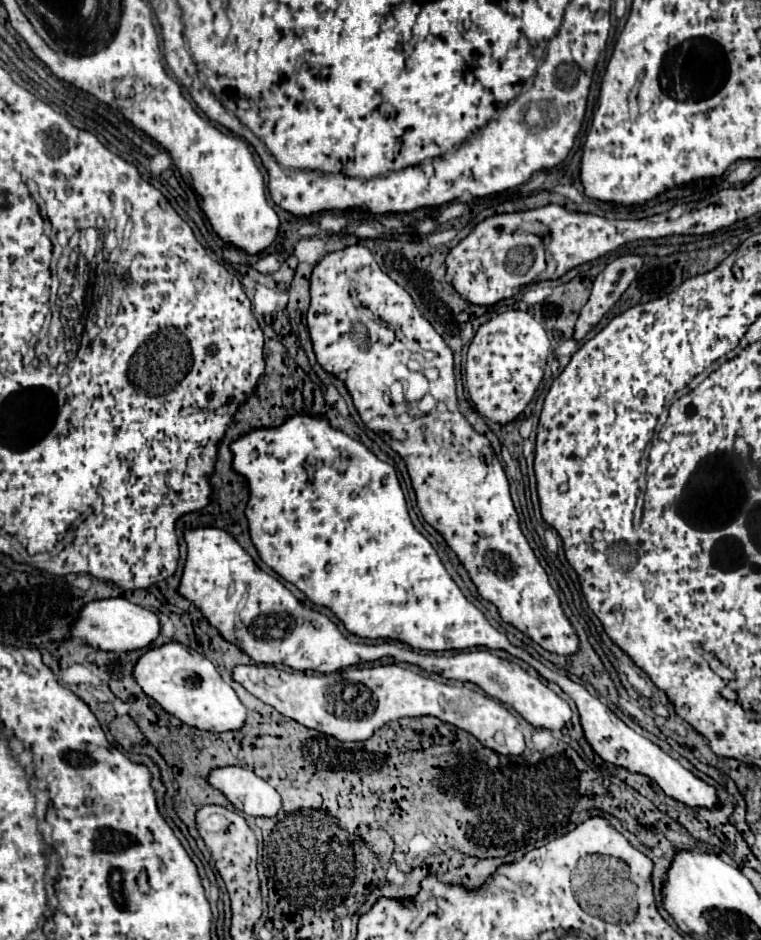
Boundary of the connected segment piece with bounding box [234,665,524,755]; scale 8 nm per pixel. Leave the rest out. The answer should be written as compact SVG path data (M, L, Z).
M240 665L234 671L234 681L244 685L252 695L272 705L282 715L340 741L364 741L372 737L376 729L400 717L432 715L472 733L484 747L490 747L496 753L522 755L524 751L520 725L504 705L464 685L444 685L430 677L412 673L410 669L402 669L400 665L364 669L352 667L330 675L284 671L274 665Z

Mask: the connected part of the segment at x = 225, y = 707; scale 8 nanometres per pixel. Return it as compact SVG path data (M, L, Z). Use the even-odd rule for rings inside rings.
M168 643L158 649L150 649L136 663L134 675L148 697L186 725L212 733L238 731L244 727L246 707L238 699L236 691L220 677L212 661L182 643Z

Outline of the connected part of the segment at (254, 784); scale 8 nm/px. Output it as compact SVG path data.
M244 767L214 769L210 771L208 781L242 813L254 817L276 817L276 813L282 809L282 797L278 791Z

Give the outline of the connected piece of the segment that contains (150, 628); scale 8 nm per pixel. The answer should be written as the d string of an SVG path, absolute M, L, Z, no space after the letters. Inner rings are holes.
M124 597L92 601L80 611L76 627L72 627L72 637L82 639L84 643L104 649L104 651L134 651L148 647L160 635L158 615L146 607L130 603Z

